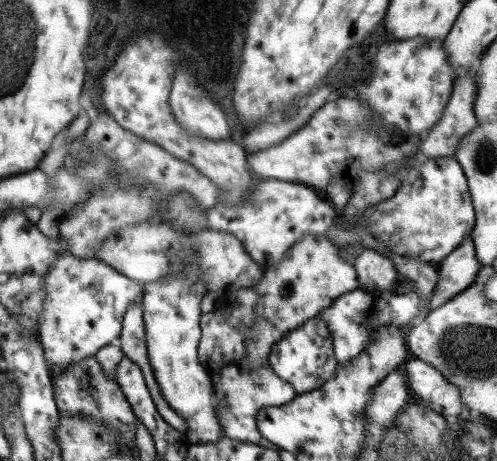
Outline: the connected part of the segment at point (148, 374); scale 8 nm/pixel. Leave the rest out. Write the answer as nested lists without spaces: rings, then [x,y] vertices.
[[[132,304],[126,311],[122,332],[117,343],[120,345],[124,356],[140,367],[148,391],[150,391],[150,396],[160,416],[170,424],[171,428],[176,428],[176,430],[182,433],[186,432],[187,426],[184,423],[184,418],[176,414],[176,411],[166,403],[166,399],[164,399],[164,395],[160,391],[160,385],[158,385],[158,381],[156,381],[156,377],[152,372],[147,353],[142,305]]]

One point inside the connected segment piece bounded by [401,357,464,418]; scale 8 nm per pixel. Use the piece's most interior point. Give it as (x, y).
(426, 383)

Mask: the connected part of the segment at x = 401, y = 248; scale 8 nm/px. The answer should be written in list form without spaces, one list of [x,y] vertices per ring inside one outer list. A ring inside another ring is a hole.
[[[440,157],[428,159],[420,164],[420,178],[409,180],[405,176],[400,181],[394,196],[388,200],[382,200],[376,206],[368,206],[354,222],[354,228],[364,227],[385,248],[396,255],[408,258],[420,258],[431,264],[438,265],[438,260],[446,259],[446,256],[460,247],[468,234],[471,234],[475,224],[475,208],[471,199],[466,175],[462,166],[454,157]]]

